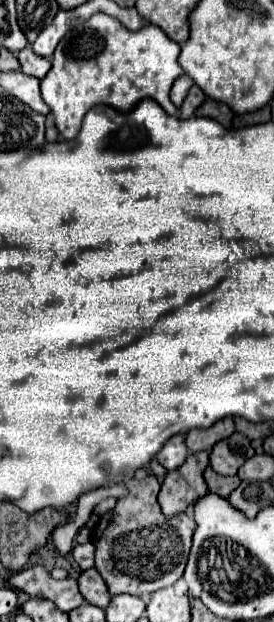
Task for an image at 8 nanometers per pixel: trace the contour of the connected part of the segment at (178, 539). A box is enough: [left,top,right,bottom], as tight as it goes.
[95,474,197,598]

